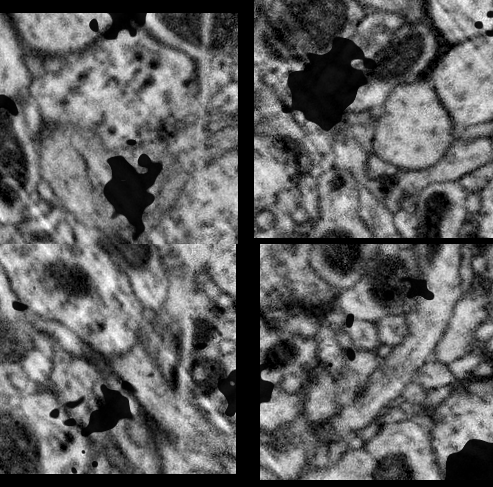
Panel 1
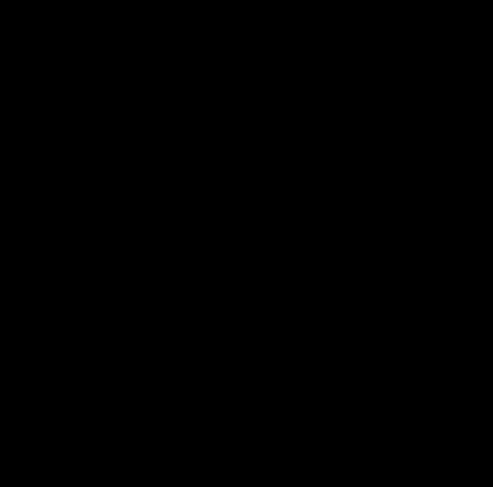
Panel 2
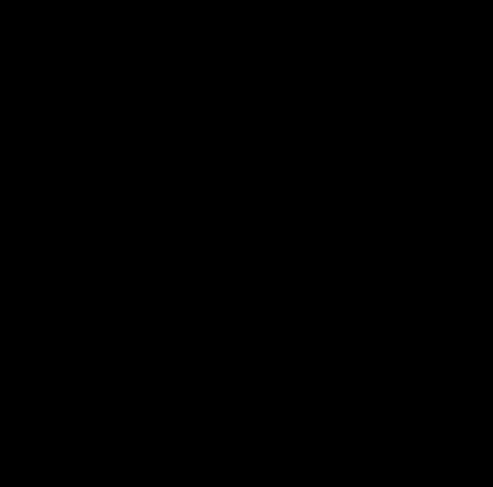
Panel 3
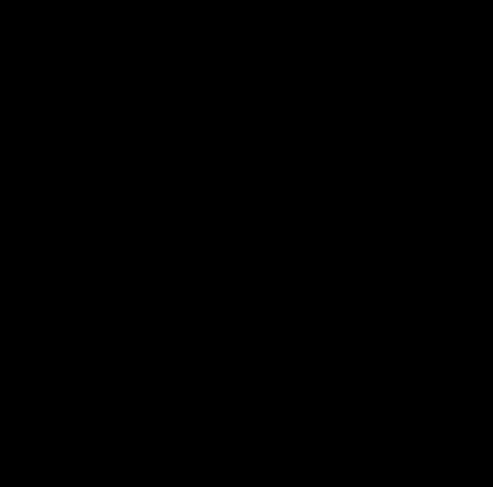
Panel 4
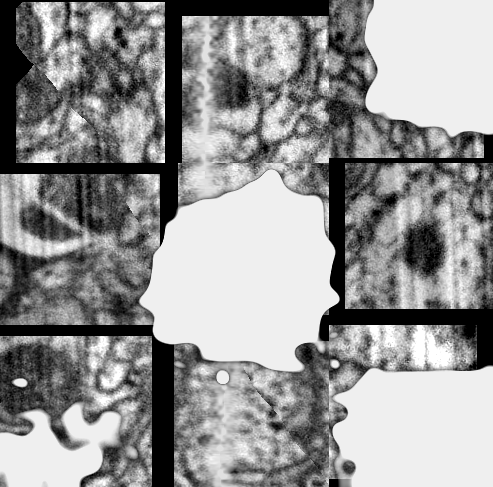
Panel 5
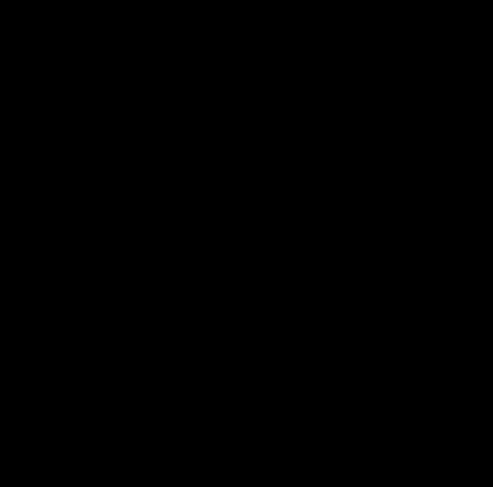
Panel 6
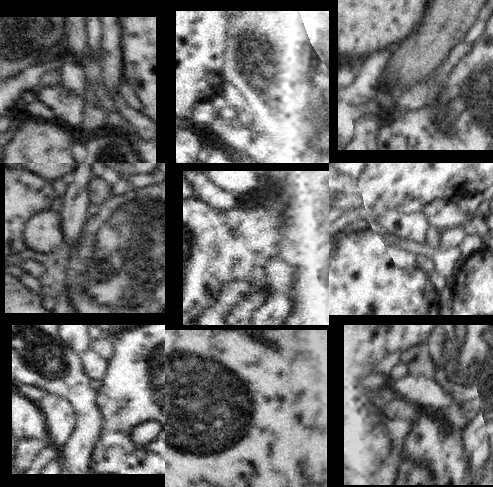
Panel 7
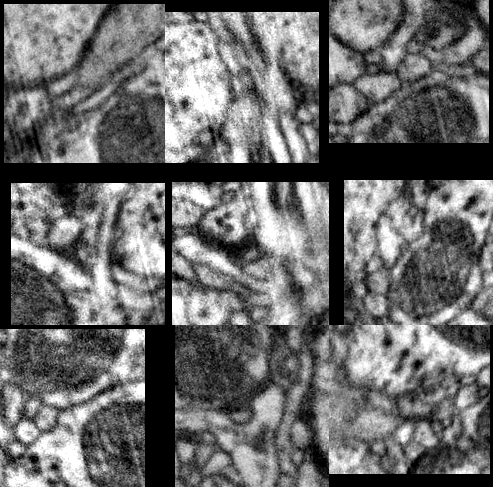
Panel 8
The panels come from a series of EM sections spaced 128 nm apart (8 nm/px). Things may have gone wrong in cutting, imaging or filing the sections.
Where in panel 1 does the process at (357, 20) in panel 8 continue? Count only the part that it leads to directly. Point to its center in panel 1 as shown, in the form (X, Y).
(416, 134)

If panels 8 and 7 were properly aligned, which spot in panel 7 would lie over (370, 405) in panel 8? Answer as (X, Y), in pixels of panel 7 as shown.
(396, 222)

